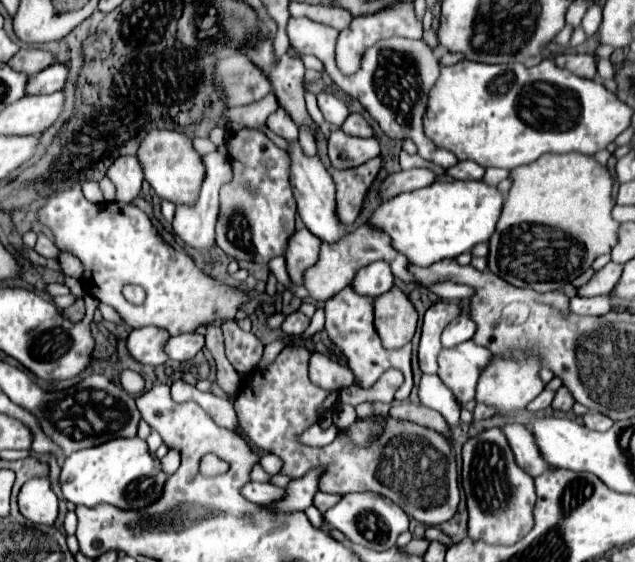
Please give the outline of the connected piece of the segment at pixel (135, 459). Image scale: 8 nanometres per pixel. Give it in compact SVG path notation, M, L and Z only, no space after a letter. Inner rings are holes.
M134 436L134 438L114 438L114 440L104 442L100 446L78 450L70 458L66 458L66 462L62 466L62 472L60 472L62 496L68 502L72 502L76 506L80 506L80 504L96 506L96 504L106 502L106 504L112 504L120 510L140 510L140 508L146 508L146 506L154 504L162 496L166 480L168 480L168 476L162 470L160 460L148 450L146 442L140 440L138 436Z

